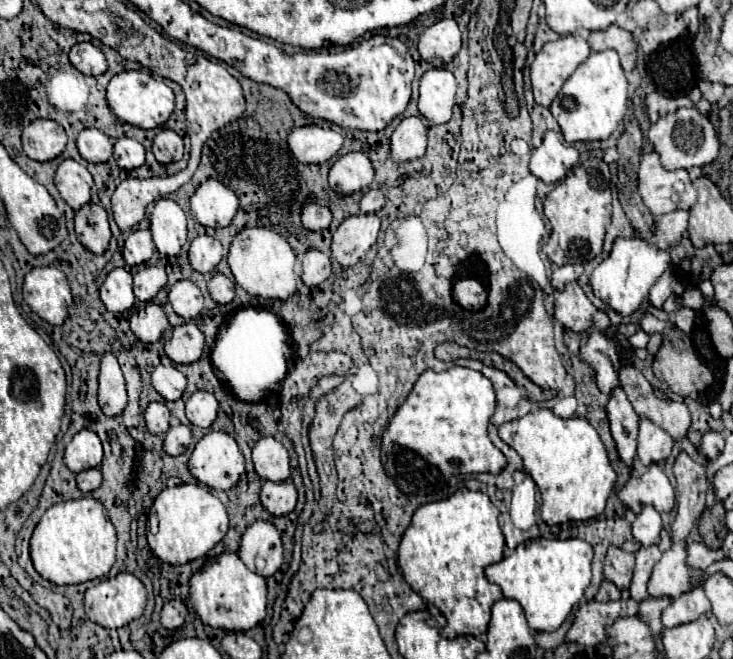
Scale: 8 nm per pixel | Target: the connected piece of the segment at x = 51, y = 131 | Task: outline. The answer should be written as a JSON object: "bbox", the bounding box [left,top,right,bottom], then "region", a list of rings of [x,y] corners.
{"bbox":[21,120,67,162],"region":[[[33,120],[29,126],[25,126],[21,138],[25,154],[39,162],[57,158],[67,144],[67,134],[55,120]]]}

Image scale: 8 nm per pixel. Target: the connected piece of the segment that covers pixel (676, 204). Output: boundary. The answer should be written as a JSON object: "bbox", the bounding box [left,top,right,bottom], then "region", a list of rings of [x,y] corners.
{"bbox":[637,152,697,218],"region":[[[657,152],[641,156],[637,174],[643,204],[655,218],[673,210],[689,210],[697,200],[697,192],[687,178],[687,170],[665,170]]]}

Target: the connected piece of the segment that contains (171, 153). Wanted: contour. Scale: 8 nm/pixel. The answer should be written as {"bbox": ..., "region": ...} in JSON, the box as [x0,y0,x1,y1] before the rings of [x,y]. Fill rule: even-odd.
{"bbox":[153,128,183,164],"region":[[[165,128],[159,130],[157,136],[153,138],[153,154],[161,164],[177,162],[183,156],[183,140],[177,132]]]}

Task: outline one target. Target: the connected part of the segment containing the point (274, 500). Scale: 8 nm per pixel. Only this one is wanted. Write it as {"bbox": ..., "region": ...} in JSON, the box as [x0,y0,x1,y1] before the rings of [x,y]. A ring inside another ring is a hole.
{"bbox":[261,478,297,516],"region":[[[289,478],[289,480],[283,480],[281,484],[265,480],[263,488],[261,488],[261,502],[275,516],[293,512],[295,504],[297,504],[297,488],[295,488],[293,480]]]}

